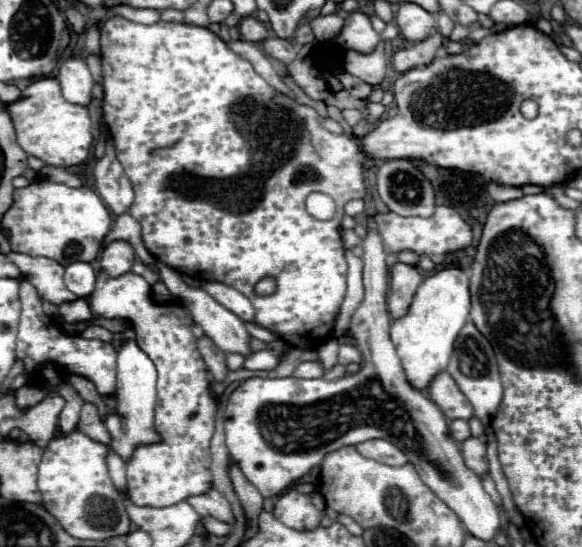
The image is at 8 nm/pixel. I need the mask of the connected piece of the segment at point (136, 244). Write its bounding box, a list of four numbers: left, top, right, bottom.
[104,213,156,267]

